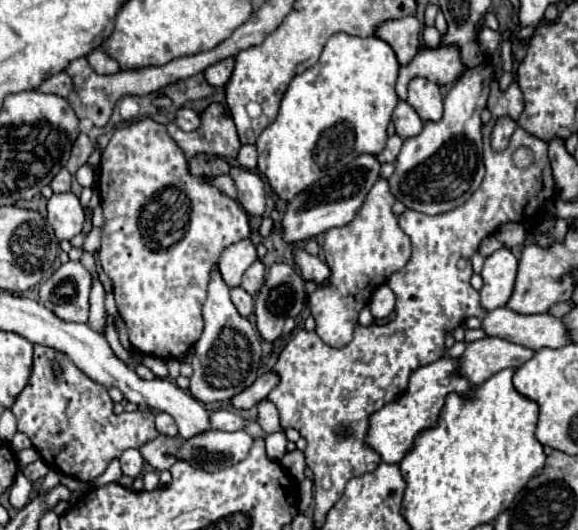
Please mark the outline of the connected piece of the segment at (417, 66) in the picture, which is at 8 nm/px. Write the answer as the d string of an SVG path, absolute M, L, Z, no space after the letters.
M444 45L438 49L420 51L406 67L400 67L396 93L400 99L406 99L406 87L414 77L426 77L438 85L454 83L466 71L460 49L456 45Z

